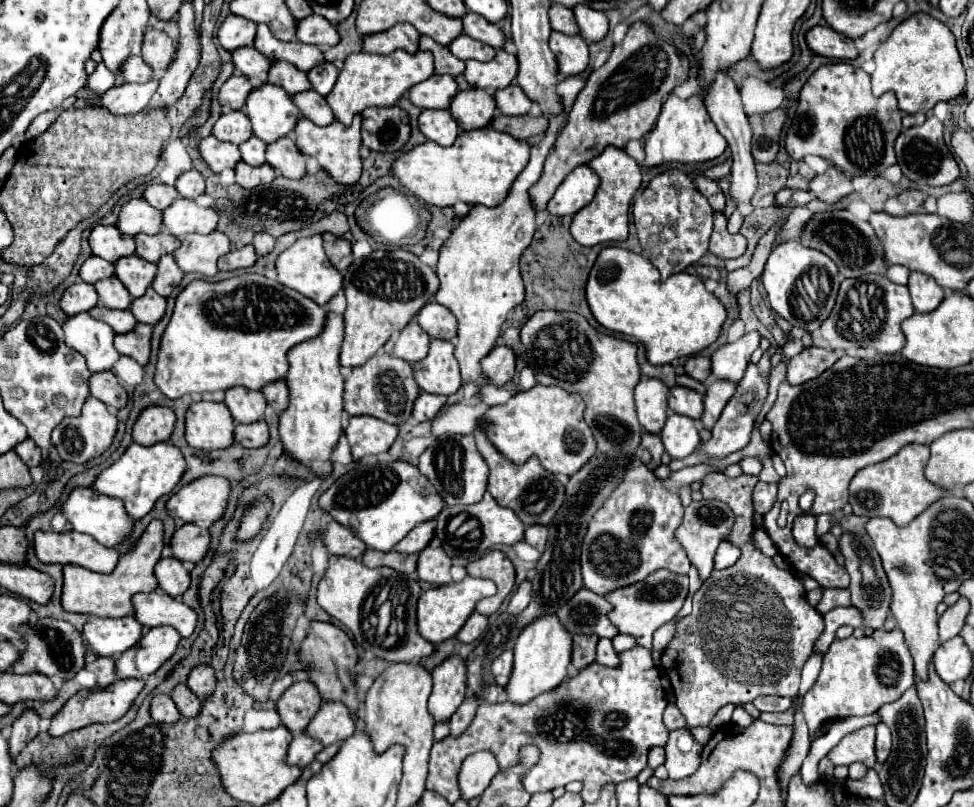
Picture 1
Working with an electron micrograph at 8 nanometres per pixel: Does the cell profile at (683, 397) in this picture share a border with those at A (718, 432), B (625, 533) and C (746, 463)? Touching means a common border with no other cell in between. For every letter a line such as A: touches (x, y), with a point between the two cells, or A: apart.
A: apart
B: apart
C: apart

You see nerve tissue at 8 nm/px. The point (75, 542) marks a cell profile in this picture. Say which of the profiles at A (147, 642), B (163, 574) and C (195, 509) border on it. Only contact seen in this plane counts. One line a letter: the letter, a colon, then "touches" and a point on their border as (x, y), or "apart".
A: apart
B: apart
C: apart

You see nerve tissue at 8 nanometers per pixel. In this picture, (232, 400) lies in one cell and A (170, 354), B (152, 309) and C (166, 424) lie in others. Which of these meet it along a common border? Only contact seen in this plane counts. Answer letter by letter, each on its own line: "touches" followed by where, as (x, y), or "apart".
A: touches (242, 386)
B: apart
C: apart

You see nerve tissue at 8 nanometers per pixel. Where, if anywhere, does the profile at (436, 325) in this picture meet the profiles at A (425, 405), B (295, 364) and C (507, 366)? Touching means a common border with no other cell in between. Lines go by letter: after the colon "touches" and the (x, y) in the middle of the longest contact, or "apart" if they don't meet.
A: apart
B: apart
C: apart

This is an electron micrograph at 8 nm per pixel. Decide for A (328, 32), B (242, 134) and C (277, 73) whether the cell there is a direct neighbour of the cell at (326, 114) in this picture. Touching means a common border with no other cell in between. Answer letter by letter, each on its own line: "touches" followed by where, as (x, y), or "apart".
A: apart
B: apart
C: touches (300, 91)

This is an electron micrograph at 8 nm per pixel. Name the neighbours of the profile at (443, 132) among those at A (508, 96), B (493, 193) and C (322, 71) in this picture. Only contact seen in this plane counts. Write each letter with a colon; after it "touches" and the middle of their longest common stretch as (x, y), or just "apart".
A: apart
B: touches (443, 144)
C: apart

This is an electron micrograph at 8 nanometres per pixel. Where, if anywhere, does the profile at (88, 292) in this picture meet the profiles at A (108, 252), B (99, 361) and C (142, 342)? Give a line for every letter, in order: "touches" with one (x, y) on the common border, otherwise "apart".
A: apart
B: touches (78, 313)
C: apart

